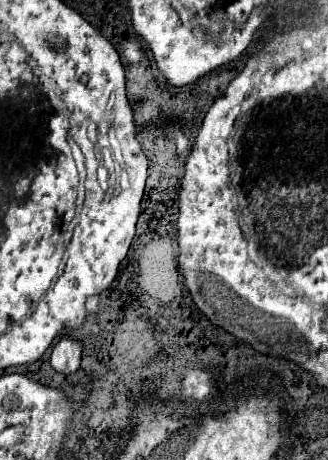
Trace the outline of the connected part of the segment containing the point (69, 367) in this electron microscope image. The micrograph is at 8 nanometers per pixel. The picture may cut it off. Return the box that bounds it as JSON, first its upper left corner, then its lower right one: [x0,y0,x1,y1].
[50,339,80,375]

